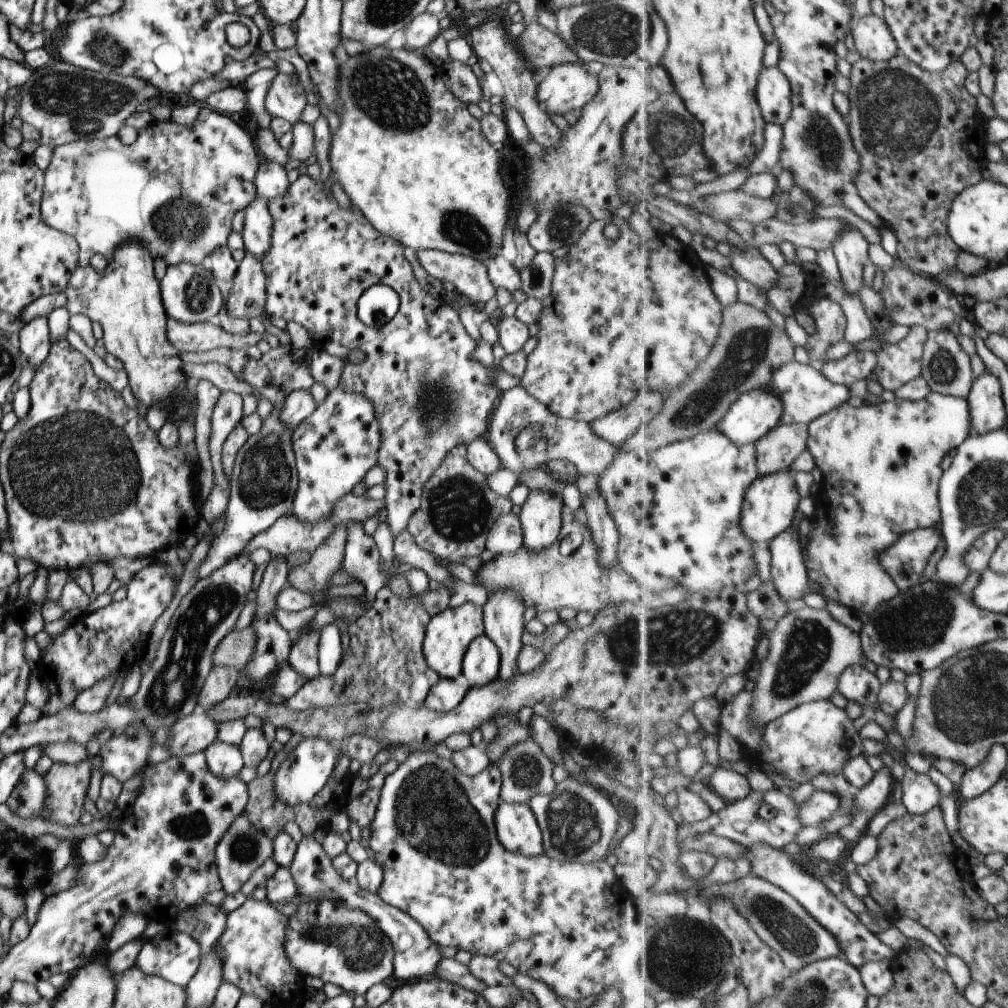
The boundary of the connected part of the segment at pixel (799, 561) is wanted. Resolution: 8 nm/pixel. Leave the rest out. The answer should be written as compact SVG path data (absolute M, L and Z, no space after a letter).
M796 521L768 545L772 553L772 580L775 588L793 609L802 605L803 597L810 592L810 575L797 536L797 525Z

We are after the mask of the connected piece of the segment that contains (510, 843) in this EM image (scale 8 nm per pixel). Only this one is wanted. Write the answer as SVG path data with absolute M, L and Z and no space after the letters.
M499 803L492 825L504 850L529 857L544 854L542 835L527 803Z

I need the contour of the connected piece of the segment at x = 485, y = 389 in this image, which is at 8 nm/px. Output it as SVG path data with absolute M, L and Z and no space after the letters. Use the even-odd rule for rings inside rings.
M304 174L298 176L295 182L289 185L289 190L275 198L269 200L267 203L267 211L269 212L270 218L272 219L271 237L269 238L269 248L267 252L263 254L261 258L261 267L263 268L263 274L265 274L265 283L267 284L267 298L266 298L266 312L265 316L277 316L282 318L285 322L295 322L300 326L303 326L307 332L311 334L311 349L318 349L319 352L327 352L331 356L337 356L337 358L343 361L343 369L338 381L341 384L343 390L353 390L353 392L361 392L363 396L371 400L373 408L375 408L375 418L377 418L377 424L379 424L379 432L381 432L381 446L377 450L377 462L380 468L383 468L385 472L385 480L383 480L385 486L384 509L387 514L386 524L388 525L389 532L392 538L395 538L399 532L403 532L406 529L407 522L411 518L411 514L419 508L421 502L420 498L424 492L423 486L427 480L431 478L433 472L441 466L443 458L450 453L457 444L471 443L478 437L484 437L485 430L487 429L488 417L491 415L492 409L496 406L498 397L500 396L497 386L491 385L491 376L489 372L485 370L485 366L481 366L476 361L472 354L476 348L476 343L466 334L461 322L459 322L458 312L452 307L452 305L446 304L441 298L431 296L428 292L421 290L419 284L414 278L411 266L409 262L403 257L403 246L399 242L392 241L391 239L380 235L376 232L375 228L368 224L368 221L363 217L363 214L355 208L355 206L349 206L349 208L341 208L339 204L334 200L329 191L331 182L313 180ZM375 284L383 284L389 286L395 294L397 294L399 304L398 310L395 316L388 322L385 322L382 326L377 328L371 328L365 326L363 322L359 321L356 316L356 305L358 296L362 295L364 289L368 286ZM357 348L365 355L365 359L361 364L353 365L347 360L350 351Z

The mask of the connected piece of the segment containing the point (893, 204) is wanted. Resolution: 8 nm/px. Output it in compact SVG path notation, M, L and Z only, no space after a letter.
M900 52L895 59L882 63L861 57L852 64L849 77L851 111L848 123L854 146L862 157L862 168L854 186L861 199L896 235L898 262L931 278L958 271L958 257L963 251L949 233L951 204L965 188L975 186L987 176L989 120L979 112L979 100L965 88L969 73L962 61L955 61L944 72L931 73Z

